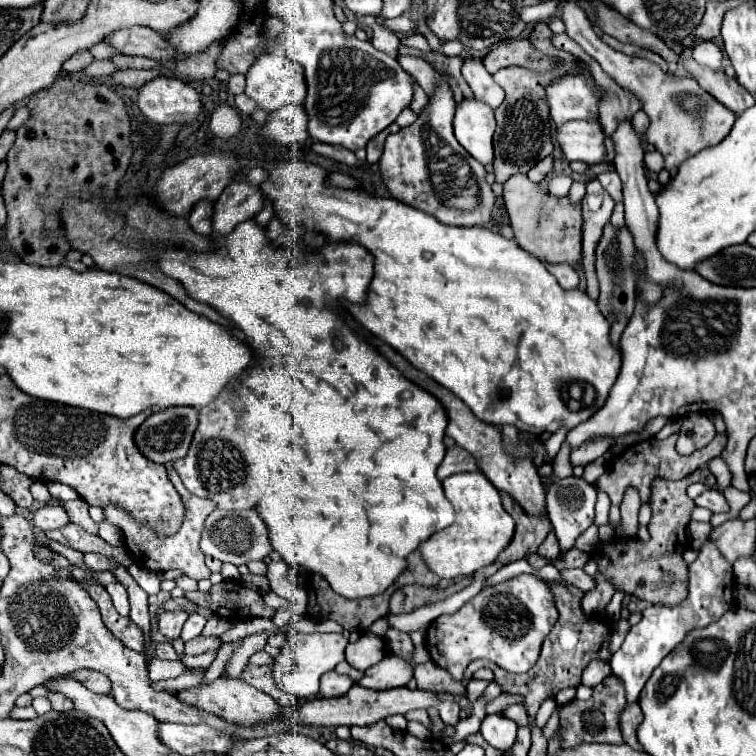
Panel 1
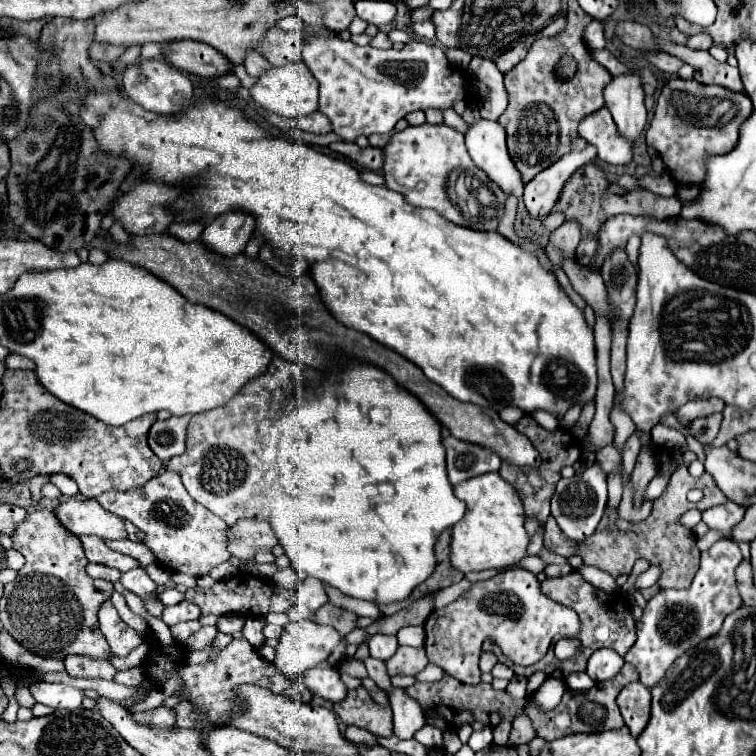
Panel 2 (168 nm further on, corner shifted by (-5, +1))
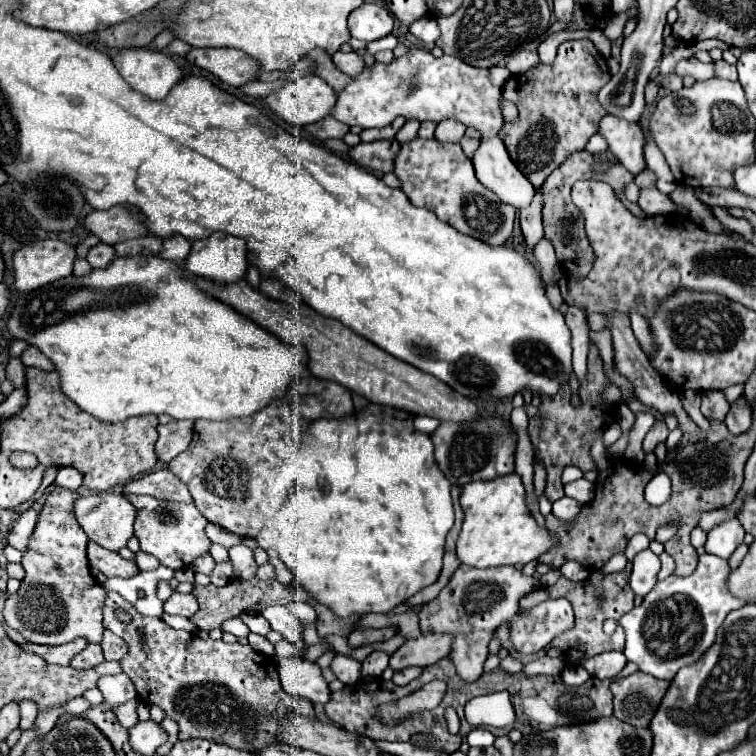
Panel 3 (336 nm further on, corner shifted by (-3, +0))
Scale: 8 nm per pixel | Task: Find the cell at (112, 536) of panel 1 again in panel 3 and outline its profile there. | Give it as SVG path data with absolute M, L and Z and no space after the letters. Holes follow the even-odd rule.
M115 491L79 497L75 503L75 517L77 517L79 525L83 527L83 531L87 533L89 541L93 541L105 549L111 549L111 551L119 551L133 537L136 515L136 509L129 500L122 494L116 494Z

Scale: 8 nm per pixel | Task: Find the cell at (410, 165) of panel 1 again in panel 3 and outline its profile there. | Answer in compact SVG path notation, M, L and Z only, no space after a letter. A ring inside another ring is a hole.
M421 137L413 139L413 143L403 143L395 159L395 175L401 179L401 191L415 207L433 211L459 233L471 235L493 247L503 245L511 237L515 209L503 205L493 191L477 181L473 163L465 157L461 145L443 145L435 139L427 141Z

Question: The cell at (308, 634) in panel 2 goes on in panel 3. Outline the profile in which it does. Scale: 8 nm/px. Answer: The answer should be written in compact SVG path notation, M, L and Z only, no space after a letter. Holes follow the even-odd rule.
M287 639L275 643L275 655L277 655L277 657L293 657L297 649L299 649L299 647L293 645L293 643L289 643Z

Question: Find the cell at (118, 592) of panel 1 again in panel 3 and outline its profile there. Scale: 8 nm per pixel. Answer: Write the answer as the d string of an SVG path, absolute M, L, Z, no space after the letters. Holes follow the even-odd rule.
M107 593L103 601L103 627L119 635L129 647L127 655L119 661L119 665L121 665L121 671L127 673L129 679L133 681L137 689L137 699L141 703L161 707L169 719L175 719L179 723L181 741L207 739L207 741L223 743L241 751L261 751L263 747L269 747L279 741L279 729L269 729L269 721L279 721L289 713L297 713L303 719L315 719L313 705L307 699L293 699L293 695L285 695L285 691L281 691L275 657L257 653L251 649L251 645L241 645L241 643L229 645L223 641L201 639L199 635L189 631L171 629L169 625L163 623L163 619L141 615L129 601L125 601L117 593ZM117 607L127 609L133 621L121 623L115 617Z

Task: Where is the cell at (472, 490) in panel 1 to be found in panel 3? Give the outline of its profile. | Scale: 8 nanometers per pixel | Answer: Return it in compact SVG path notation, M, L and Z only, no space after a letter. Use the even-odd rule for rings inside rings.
M517 473L497 477L493 481L473 481L463 485L461 507L465 521L457 539L457 557L469 567L499 567L499 565L525 565L539 555L557 547L557 535L537 525L523 501L525 489Z

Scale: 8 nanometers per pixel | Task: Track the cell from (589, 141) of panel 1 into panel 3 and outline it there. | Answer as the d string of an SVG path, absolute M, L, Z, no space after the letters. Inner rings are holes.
M607 115L607 119L601 119L599 123L599 133L605 135L611 153L625 165L633 175L641 173L645 165L643 157L643 131L639 123L625 121L621 117Z

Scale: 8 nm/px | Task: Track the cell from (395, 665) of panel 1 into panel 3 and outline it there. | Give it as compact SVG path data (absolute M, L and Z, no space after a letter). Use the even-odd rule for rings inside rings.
M429 633L417 639L409 639L391 655L389 665L393 671L399 671L411 665L417 665L417 667L433 665L451 653L451 643L453 643L453 635L449 633Z

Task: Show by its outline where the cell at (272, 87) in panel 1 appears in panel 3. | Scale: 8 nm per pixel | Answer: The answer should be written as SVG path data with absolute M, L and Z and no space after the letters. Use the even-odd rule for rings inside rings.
M317 75L295 79L291 85L265 97L267 105L281 119L305 127L331 115L337 93Z

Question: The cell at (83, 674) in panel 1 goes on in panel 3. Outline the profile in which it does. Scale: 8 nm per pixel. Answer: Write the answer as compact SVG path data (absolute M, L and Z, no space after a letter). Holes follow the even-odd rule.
M89 643L81 653L77 653L71 661L71 667L75 669L89 669L103 663L103 655L101 655L101 645L97 643Z

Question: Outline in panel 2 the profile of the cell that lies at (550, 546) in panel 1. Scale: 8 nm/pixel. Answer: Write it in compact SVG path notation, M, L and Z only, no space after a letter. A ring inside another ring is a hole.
M679 466L679 470L673 472L665 492L653 500L653 512L647 520L643 520L641 524L631 524L625 520L619 520L617 514L611 516L603 516L603 520L597 526L597 532L591 534L591 538L585 538L583 542L579 542L579 546L571 546L571 542L567 542L567 538L563 538L563 532L559 530L557 522L549 516L545 522L545 548L569 558L571 550L575 550L575 554L579 554L583 558L585 564L595 566L607 574L611 574L613 578L621 576L621 574L631 574L635 562L639 558L645 558L651 566L659 566L661 568L661 576L657 580L657 586L661 590L665 588L689 588L697 568L699 568L699 548L697 548L697 536L685 528L679 518L687 512L687 510L707 510L711 506L717 506L719 502L727 502L725 494L715 486L715 480L711 478L711 474L703 474L701 478L693 478L687 472L687 466ZM691 488L701 488L705 492L703 500L699 502L689 502L687 500L687 492Z

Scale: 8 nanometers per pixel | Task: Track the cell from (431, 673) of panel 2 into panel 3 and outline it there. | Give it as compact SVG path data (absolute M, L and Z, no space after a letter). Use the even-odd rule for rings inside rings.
M407 667L407 669L401 669L401 671L395 671L395 675L393 675L393 683L395 685L407 685L407 683L411 683L415 677L419 677L421 675L421 667Z

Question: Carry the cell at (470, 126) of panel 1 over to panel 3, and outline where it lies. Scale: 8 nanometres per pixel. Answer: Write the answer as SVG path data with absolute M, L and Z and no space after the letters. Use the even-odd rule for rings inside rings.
M499 137L481 141L479 149L475 151L473 165L477 171L477 179L503 203L515 209L531 205L535 187L509 159L509 153L505 151L505 145Z

